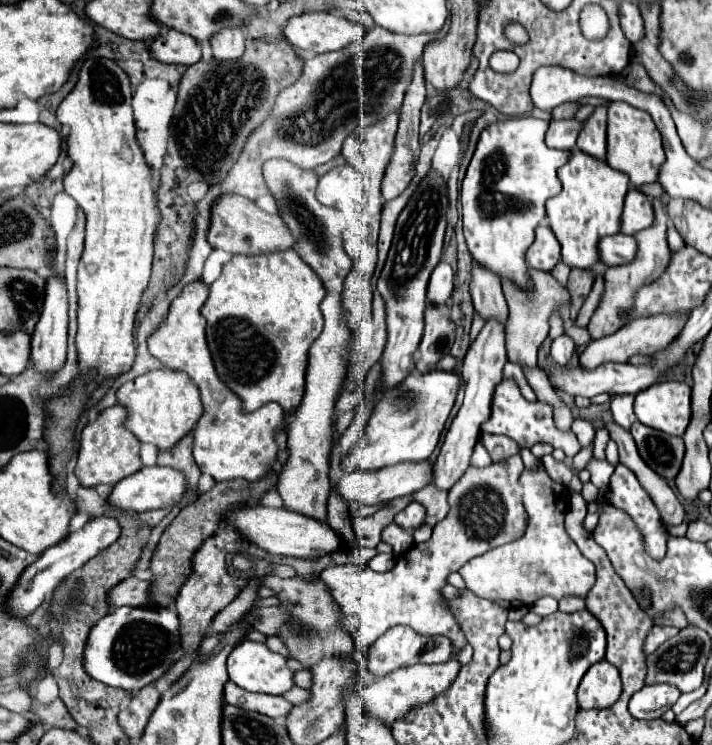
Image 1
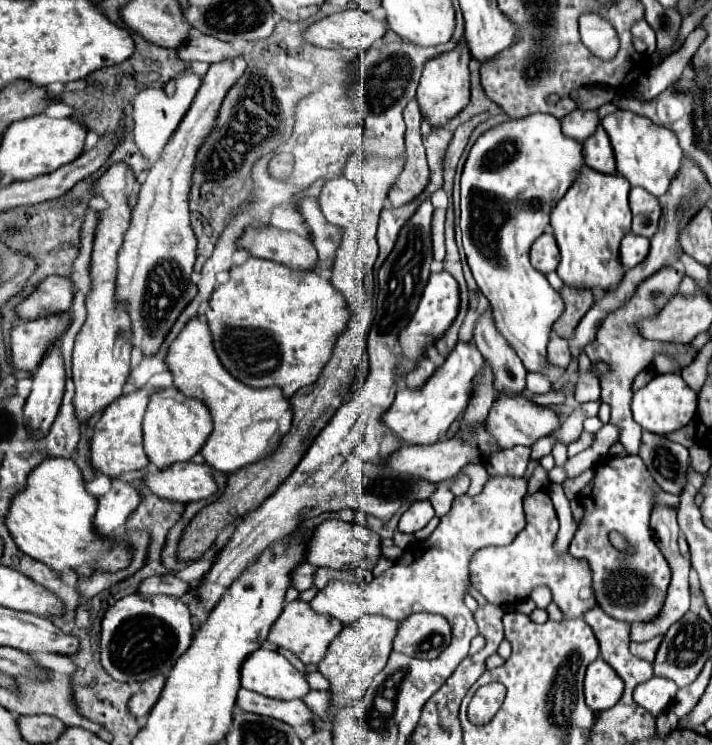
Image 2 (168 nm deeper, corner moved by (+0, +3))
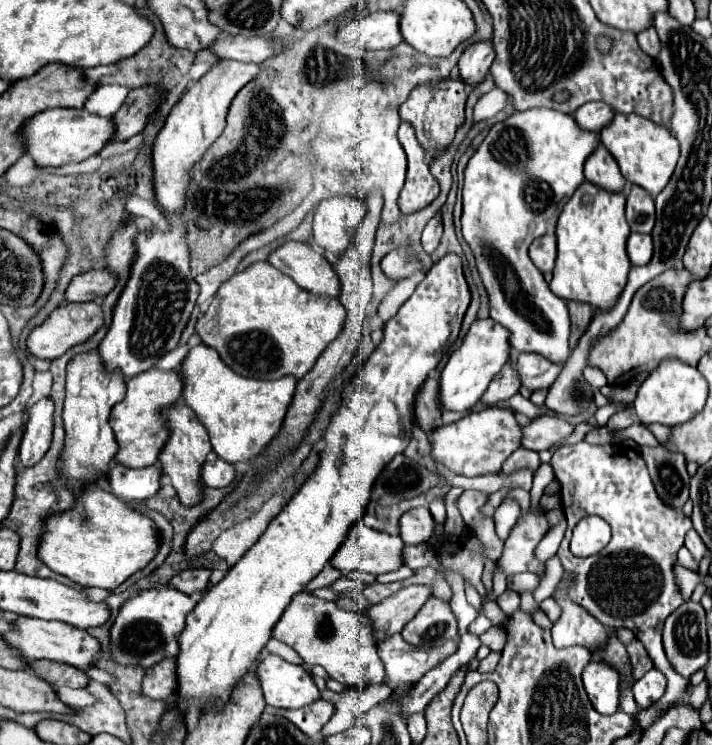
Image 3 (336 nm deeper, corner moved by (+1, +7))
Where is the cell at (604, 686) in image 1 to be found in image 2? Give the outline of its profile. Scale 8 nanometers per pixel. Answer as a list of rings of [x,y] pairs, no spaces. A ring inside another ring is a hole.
[[[597,659],[587,667],[585,701],[595,713],[611,709],[621,699],[621,693],[623,693],[621,677],[603,659]]]

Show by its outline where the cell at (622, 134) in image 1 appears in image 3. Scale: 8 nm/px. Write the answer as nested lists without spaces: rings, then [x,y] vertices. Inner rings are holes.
[[[618,113],[614,115],[612,123],[604,127],[604,131],[600,133],[600,139],[602,139],[602,145],[618,161],[626,181],[644,187],[652,195],[658,195],[668,185],[668,179],[674,173],[680,149],[678,149],[676,137],[672,137],[672,133],[666,127],[636,113],[630,113],[630,115]]]

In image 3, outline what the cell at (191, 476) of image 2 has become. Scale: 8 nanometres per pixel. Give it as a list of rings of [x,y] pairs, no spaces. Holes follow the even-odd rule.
[[[216,459],[216,461],[206,461],[202,465],[202,471],[200,471],[200,481],[204,487],[214,487],[214,489],[220,489],[220,487],[228,487],[232,481],[234,481],[236,473],[234,473],[234,467],[232,463],[226,463],[222,459]]]

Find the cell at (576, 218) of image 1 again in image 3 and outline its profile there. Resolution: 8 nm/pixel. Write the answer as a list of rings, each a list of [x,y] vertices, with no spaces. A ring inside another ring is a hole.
[[[588,181],[578,187],[564,205],[556,223],[558,259],[554,279],[550,281],[552,293],[560,299],[590,303],[596,309],[610,309],[614,305],[630,271],[630,259],[626,255],[630,227],[626,223],[624,207],[624,193],[610,193]]]

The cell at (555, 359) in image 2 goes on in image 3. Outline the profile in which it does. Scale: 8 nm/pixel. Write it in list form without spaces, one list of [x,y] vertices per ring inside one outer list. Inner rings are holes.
[[[520,353],[516,361],[516,371],[520,375],[520,381],[524,387],[536,391],[540,387],[550,387],[562,367],[556,367],[550,359],[544,359],[544,355],[536,353]]]

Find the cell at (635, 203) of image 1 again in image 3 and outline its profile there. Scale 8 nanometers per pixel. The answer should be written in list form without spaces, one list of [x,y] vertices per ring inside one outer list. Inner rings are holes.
[[[632,185],[626,197],[626,219],[632,231],[650,233],[654,227],[654,197],[642,187]]]

